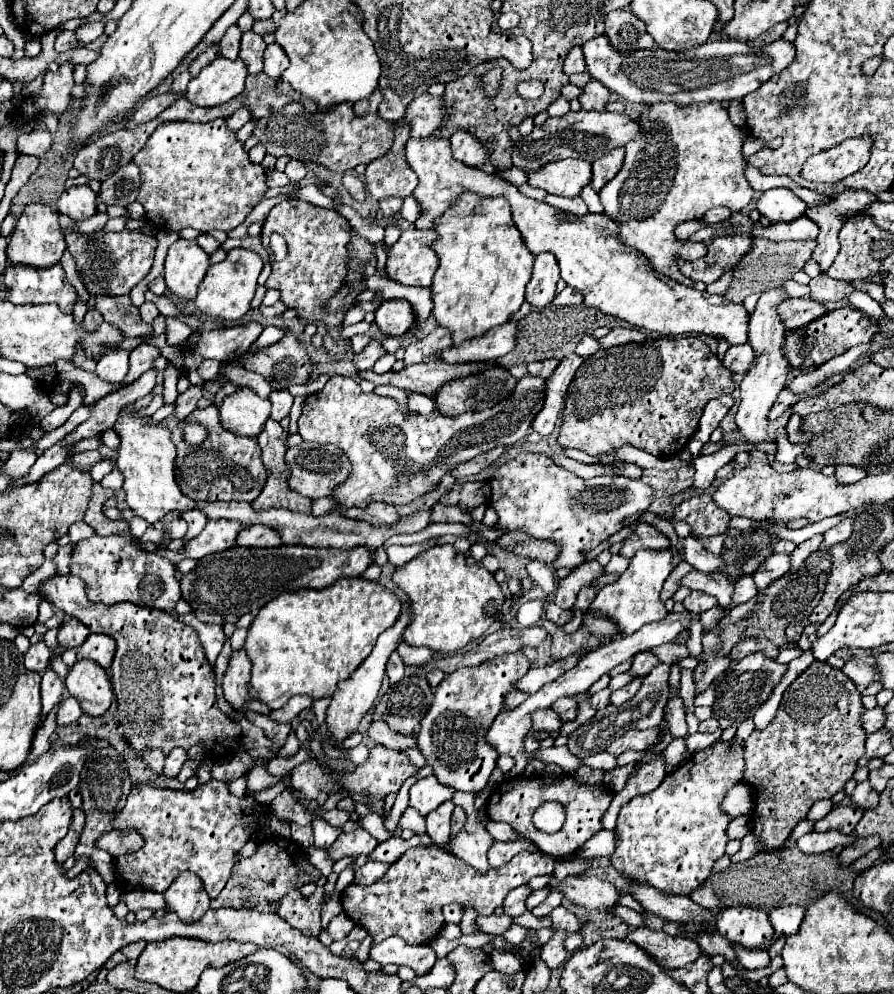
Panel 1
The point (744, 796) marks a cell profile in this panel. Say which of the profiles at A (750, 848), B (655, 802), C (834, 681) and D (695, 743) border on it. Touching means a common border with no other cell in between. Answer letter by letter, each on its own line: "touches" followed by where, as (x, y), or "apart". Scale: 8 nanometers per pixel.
A: apart
B: touches (725, 798)
C: touches (754, 795)
D: apart

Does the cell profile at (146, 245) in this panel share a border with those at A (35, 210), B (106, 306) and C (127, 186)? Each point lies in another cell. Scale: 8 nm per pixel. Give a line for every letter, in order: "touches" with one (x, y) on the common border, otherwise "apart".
A: touches (65, 240)
B: touches (112, 295)
C: apart

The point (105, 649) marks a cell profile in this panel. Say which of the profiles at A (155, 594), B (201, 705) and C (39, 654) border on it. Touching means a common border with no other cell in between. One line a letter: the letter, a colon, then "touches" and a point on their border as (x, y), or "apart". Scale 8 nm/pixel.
A: apart
B: touches (115, 644)
C: apart

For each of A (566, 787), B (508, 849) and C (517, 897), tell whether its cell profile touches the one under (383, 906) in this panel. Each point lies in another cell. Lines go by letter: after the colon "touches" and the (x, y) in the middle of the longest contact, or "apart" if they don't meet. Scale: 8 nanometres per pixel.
A: touches (547, 854)
B: touches (513, 856)
C: touches (512, 890)

